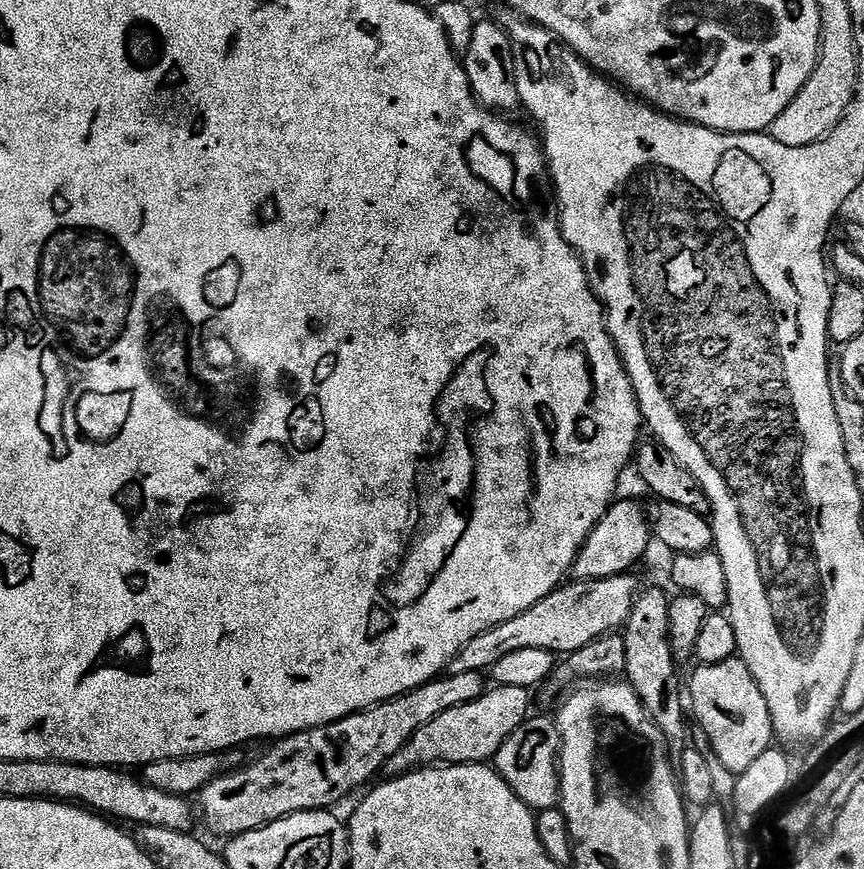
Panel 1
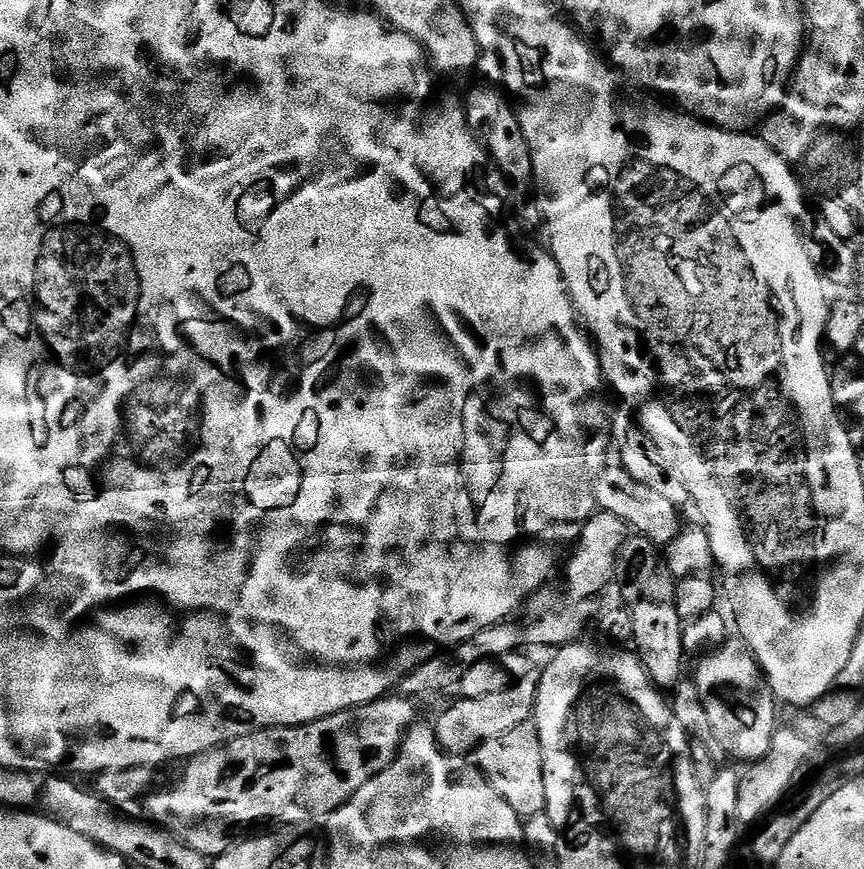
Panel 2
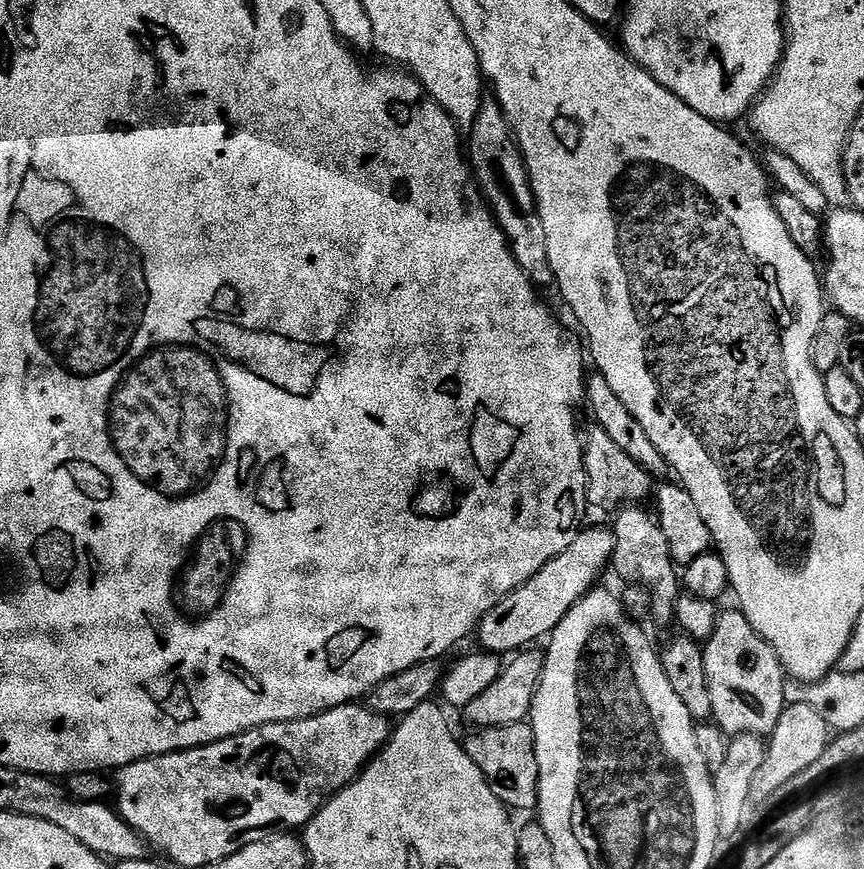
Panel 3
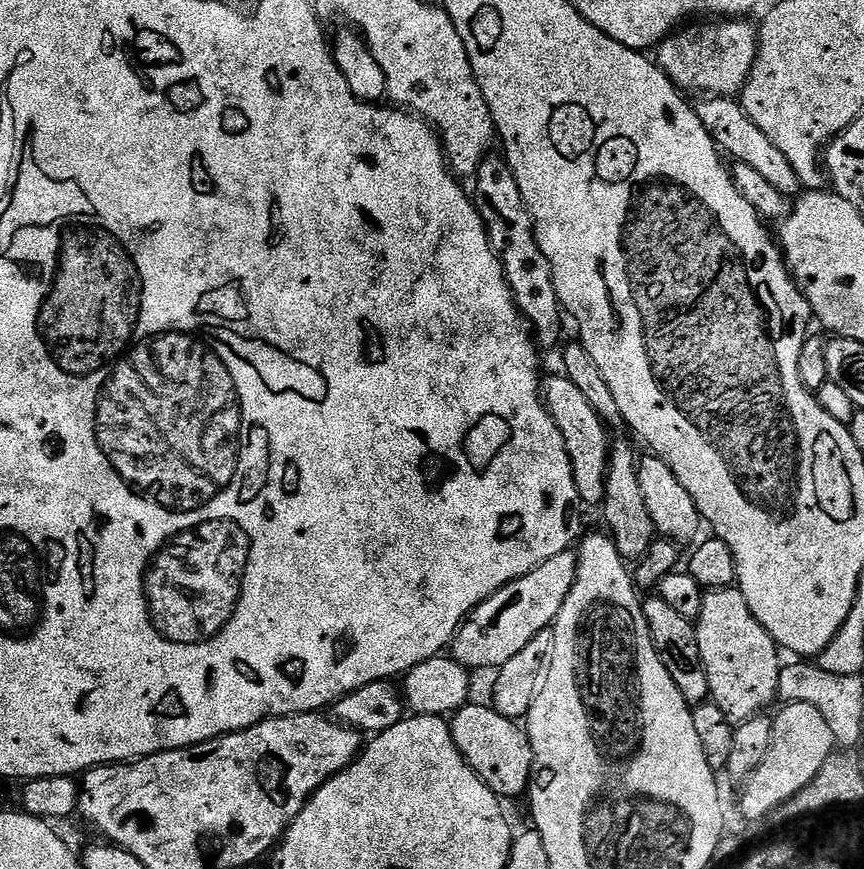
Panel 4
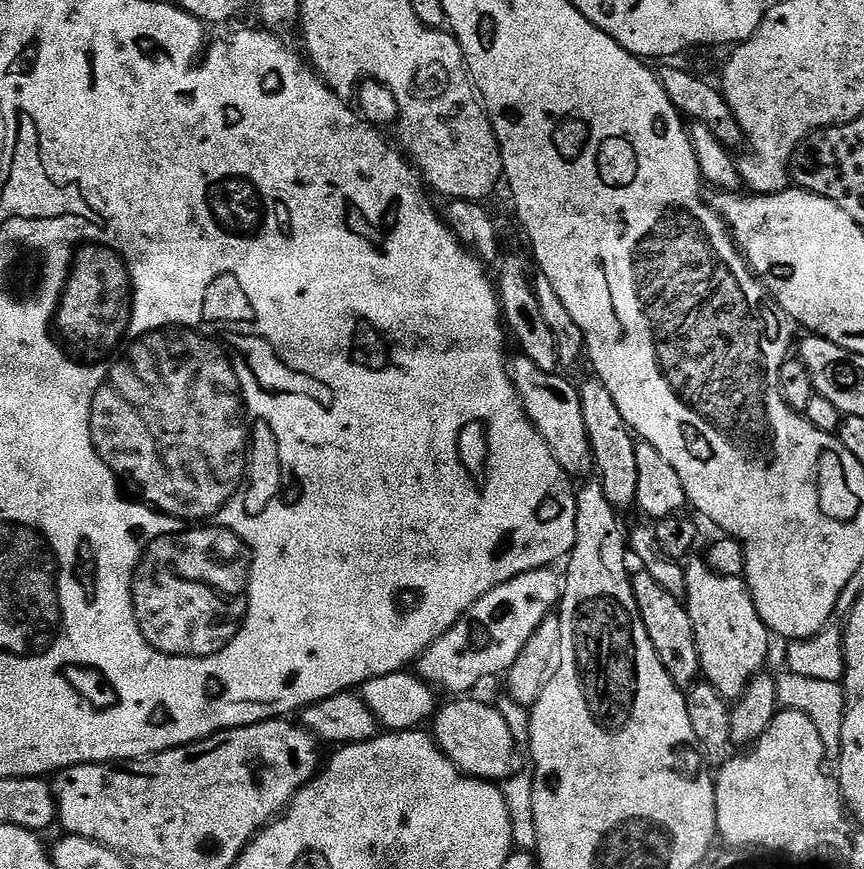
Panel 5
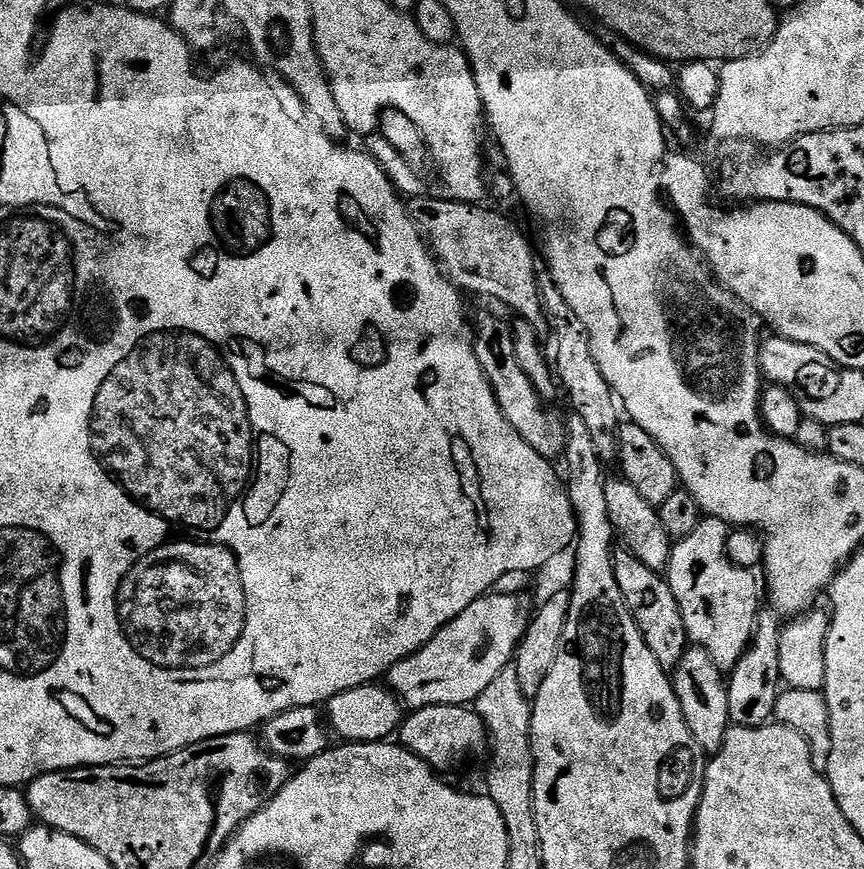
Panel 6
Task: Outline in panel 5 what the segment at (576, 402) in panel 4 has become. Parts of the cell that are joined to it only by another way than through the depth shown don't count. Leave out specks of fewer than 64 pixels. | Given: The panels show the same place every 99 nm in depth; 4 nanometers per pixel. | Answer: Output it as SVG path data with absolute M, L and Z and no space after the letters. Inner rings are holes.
M523 358L507 361L508 376L512 379L514 390L528 420L536 427L546 446L554 454L558 466L573 478L584 476L593 471L590 438L587 436L585 419L582 418L582 402L577 385L571 384L566 377L556 372L543 372L534 366L534 362Z

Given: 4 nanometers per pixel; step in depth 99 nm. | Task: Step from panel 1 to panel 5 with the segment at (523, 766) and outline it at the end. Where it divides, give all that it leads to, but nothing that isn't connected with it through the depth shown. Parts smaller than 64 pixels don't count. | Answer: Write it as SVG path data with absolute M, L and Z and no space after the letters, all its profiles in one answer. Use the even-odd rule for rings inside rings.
M452 698L448 705L441 707L437 711L430 724L430 732L436 744L445 752L456 767L465 776L475 776L477 780L487 780L489 782L503 782L517 771L516 751L518 745L516 739L510 734L510 728L506 726L506 720L502 718L499 707L483 704L480 700L468 700L472 698Z

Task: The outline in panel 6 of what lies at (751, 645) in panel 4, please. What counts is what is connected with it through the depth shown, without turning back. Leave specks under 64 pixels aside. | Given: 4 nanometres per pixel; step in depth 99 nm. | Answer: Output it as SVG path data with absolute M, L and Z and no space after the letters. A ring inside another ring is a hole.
M715 518L701 519L698 526L686 538L675 541L672 557L666 569L666 579L677 599L682 618L685 620L686 634L693 645L705 648L714 658L721 672L731 673L732 667L739 662L742 654L752 642L756 630L756 621L762 611L762 588L756 585L757 573L750 568L740 568L728 557L728 534L730 528L723 520Z

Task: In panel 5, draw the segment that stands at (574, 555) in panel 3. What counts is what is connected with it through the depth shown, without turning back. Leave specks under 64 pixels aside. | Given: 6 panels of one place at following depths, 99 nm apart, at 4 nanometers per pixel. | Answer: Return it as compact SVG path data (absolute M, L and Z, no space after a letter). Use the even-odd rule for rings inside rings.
M546 567L526 574L518 574L518 578L510 578L510 582L490 590L490 594L486 594L478 602L474 602L474 606L470 606L467 614L453 628L446 630L446 634L439 636L421 654L418 661L420 679L426 681L427 684L439 686L441 689L444 687L446 691L452 692L448 694L468 694L471 693L468 691L479 680L484 680L487 676L503 677L508 669L514 666L518 654L522 654L526 642L530 642L534 630L538 630L538 626L542 626L542 622L547 616L553 615L554 609L560 603L562 576L561 573L552 571L556 570Z

